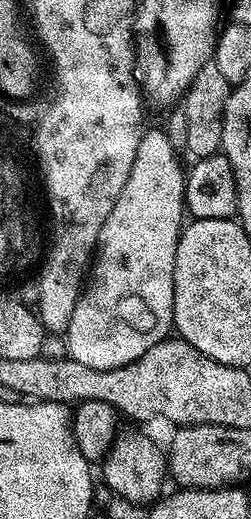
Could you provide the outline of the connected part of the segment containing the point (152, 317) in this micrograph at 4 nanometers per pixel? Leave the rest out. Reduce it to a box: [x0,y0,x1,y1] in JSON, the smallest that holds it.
[66,127,186,369]

